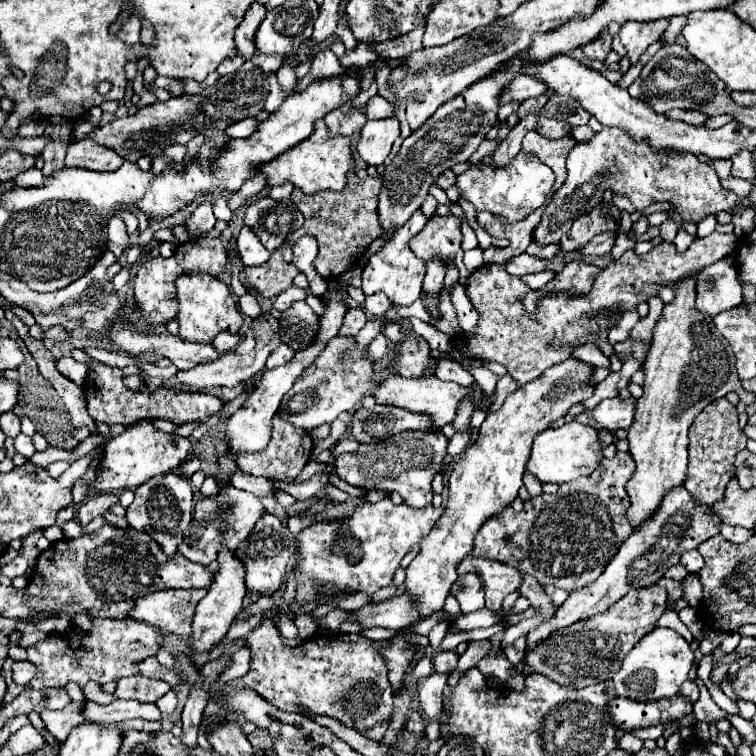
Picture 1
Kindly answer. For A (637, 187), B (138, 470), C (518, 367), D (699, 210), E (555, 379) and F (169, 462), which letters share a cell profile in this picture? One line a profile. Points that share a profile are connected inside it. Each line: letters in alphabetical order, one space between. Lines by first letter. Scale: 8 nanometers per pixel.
A D
B F
C
E

